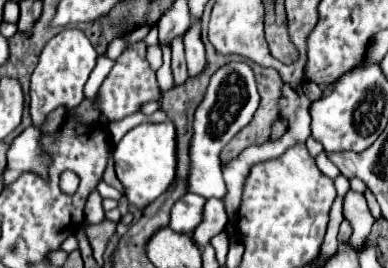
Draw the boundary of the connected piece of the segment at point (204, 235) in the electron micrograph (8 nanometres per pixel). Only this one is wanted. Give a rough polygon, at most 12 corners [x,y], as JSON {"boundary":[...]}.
{"boundary":[[208,198],[202,224],[192,232],[198,248],[220,234],[228,218],[222,200]]}

